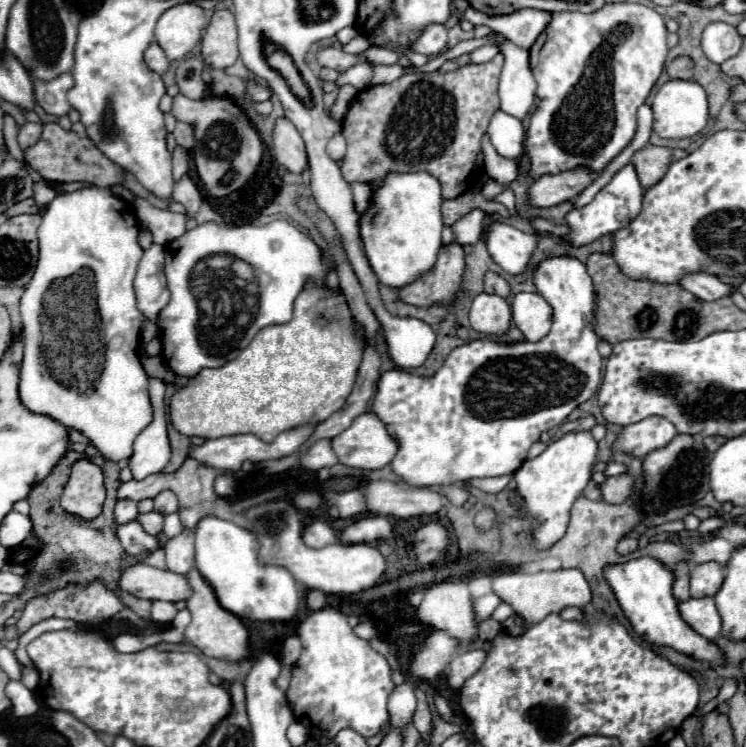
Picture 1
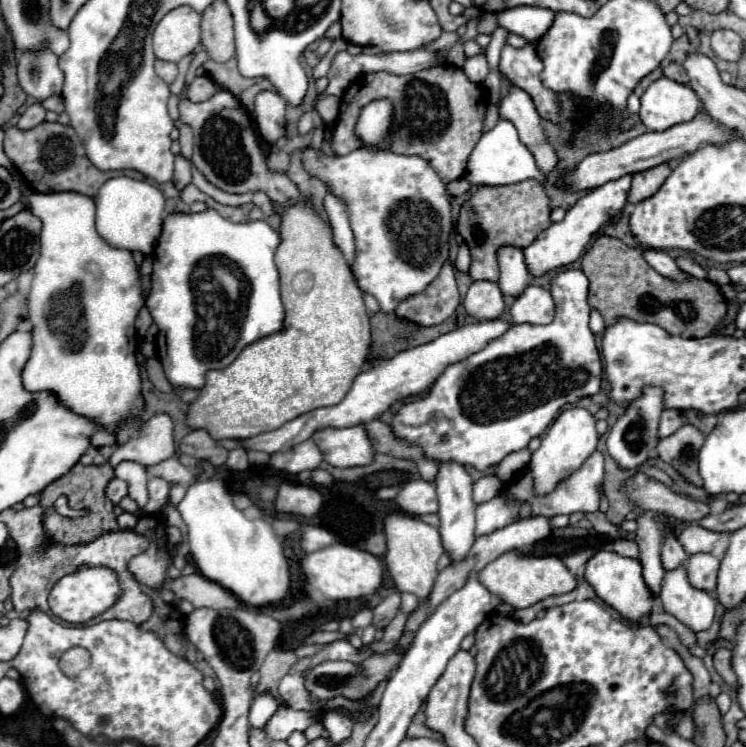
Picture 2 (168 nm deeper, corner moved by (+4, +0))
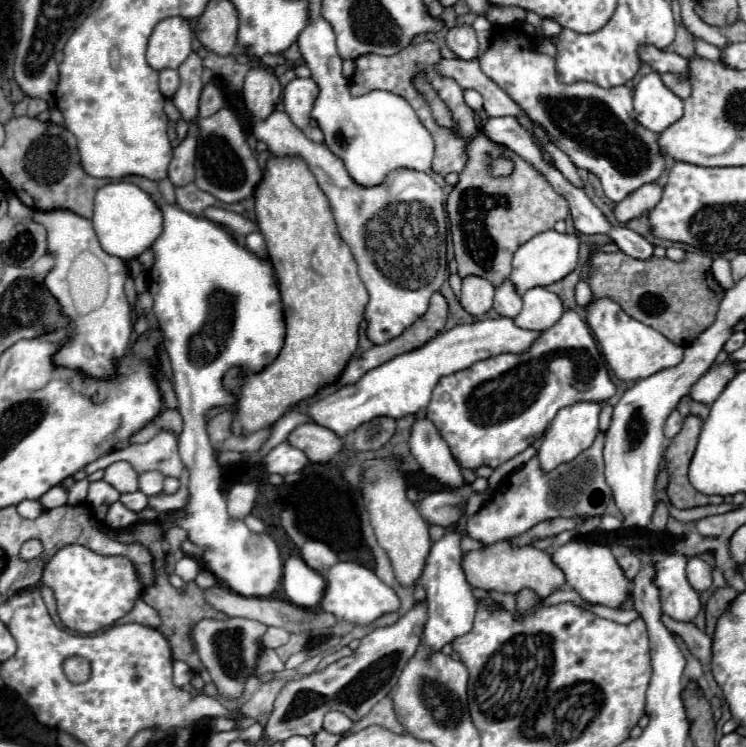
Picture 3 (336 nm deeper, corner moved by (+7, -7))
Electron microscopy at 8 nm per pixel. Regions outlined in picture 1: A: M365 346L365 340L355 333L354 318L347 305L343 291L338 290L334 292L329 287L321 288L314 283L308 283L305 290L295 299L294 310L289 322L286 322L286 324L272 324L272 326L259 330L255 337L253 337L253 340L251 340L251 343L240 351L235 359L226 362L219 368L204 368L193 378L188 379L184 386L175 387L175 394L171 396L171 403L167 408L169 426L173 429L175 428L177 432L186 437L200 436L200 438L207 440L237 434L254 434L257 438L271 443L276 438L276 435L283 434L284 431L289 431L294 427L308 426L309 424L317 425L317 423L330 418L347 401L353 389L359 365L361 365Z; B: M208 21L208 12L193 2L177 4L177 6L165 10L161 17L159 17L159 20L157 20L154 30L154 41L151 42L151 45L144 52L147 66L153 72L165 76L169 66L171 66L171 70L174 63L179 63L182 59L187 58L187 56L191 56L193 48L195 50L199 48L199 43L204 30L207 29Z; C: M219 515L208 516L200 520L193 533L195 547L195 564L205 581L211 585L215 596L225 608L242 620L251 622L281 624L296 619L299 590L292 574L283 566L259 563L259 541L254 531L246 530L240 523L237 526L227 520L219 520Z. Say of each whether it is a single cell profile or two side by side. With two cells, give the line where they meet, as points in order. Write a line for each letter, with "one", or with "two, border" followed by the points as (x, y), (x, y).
A: one
B: two, border (154, 41), (163, 52), (173, 63)
C: one

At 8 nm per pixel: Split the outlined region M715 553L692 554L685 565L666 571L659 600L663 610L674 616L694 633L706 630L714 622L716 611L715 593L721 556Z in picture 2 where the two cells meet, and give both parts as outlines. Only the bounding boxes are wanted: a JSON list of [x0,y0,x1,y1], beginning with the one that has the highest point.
[[684,553,721,593],[658,565,716,633]]

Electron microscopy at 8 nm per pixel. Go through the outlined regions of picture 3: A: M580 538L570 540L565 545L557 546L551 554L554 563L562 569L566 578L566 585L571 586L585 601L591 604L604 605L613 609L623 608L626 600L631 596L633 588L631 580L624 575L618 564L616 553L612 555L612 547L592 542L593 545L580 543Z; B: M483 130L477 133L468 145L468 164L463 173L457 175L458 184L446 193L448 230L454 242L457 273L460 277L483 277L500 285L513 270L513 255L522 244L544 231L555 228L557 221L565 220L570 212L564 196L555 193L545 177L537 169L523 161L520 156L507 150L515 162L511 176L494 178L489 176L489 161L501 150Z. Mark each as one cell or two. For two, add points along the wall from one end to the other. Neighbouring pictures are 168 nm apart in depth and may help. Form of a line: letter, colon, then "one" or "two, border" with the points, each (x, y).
A: one
B: one

